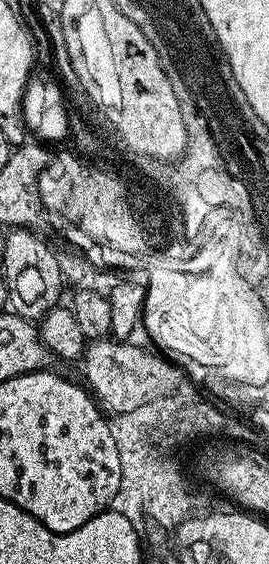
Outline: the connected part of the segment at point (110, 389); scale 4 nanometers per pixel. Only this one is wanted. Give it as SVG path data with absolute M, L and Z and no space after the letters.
M114 339L91 340L86 346L84 360L81 362L82 369L86 372L85 384L89 392L97 398L103 410L114 415L136 411L136 407L141 407L144 403L172 396L184 385L183 370L171 360L157 352L149 353L138 345L126 344L130 343L119 343Z

